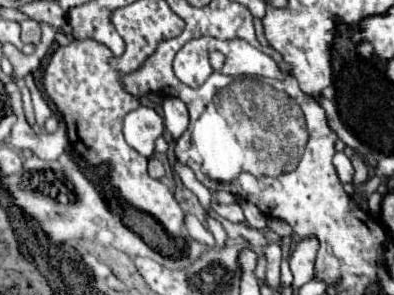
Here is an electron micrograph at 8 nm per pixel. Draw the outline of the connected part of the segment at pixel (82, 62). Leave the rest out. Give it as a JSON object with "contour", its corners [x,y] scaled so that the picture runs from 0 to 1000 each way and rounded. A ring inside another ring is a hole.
{"contour":[[[180,136],[175,156],[150,156],[114,237],[114,312],[160,386],[185,502],[236,563],[277,556],[282,617],[327,692],[393,732],[434,807],[470,807],[470,719],[454,685],[414,617],[373,590],[373,536],[338,508],[312,468],[312,400],[327,373],[353,359],[353,339],[307,292],[287,197],[292,190],[266,156],[236,136]]]}

